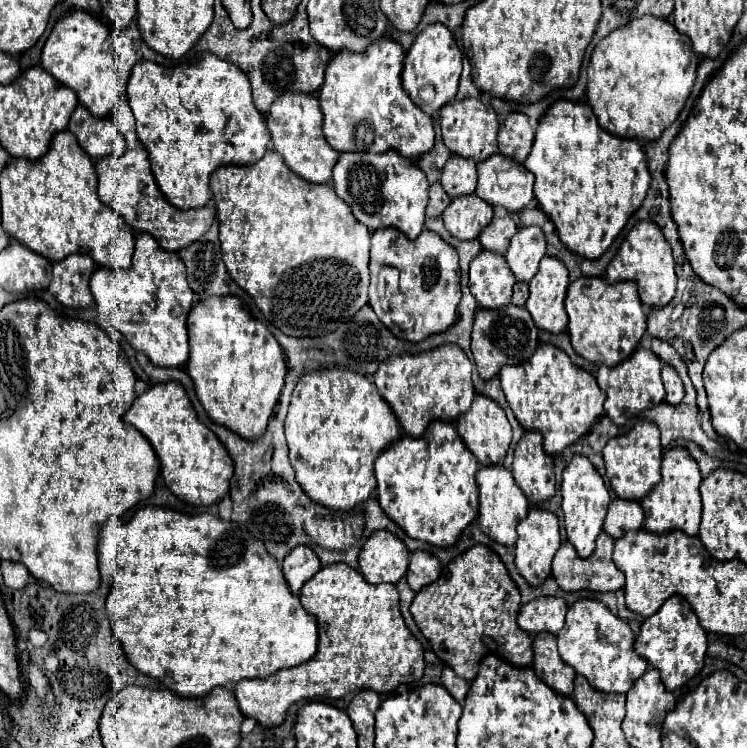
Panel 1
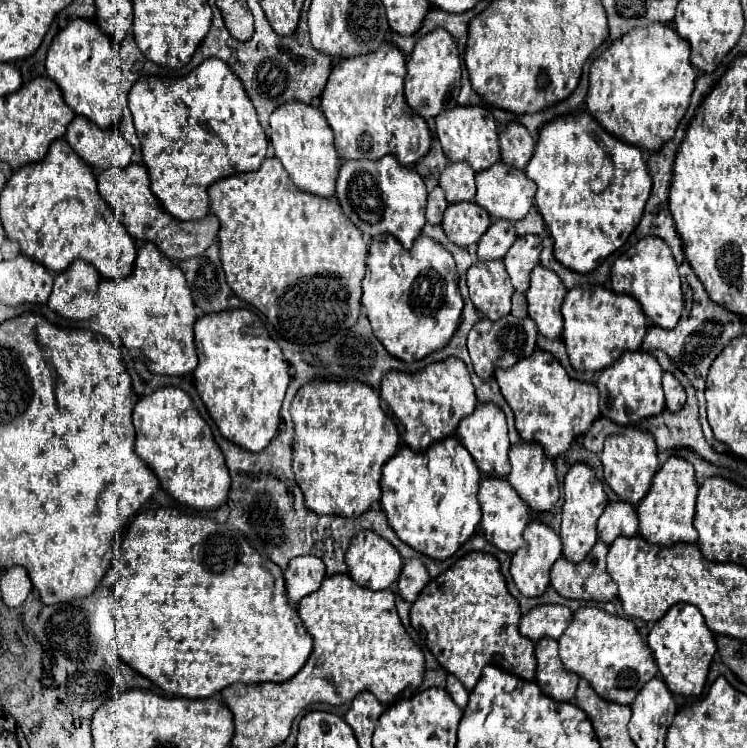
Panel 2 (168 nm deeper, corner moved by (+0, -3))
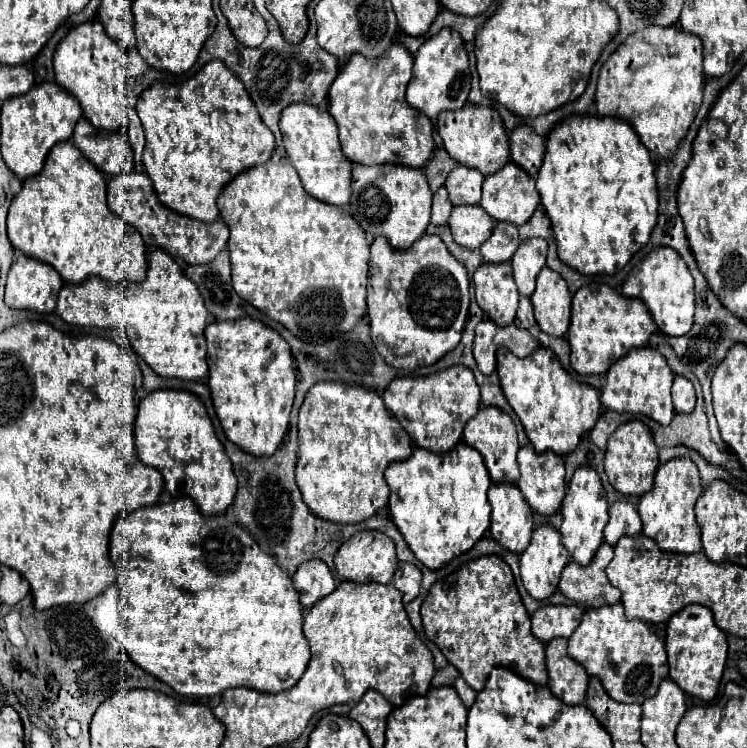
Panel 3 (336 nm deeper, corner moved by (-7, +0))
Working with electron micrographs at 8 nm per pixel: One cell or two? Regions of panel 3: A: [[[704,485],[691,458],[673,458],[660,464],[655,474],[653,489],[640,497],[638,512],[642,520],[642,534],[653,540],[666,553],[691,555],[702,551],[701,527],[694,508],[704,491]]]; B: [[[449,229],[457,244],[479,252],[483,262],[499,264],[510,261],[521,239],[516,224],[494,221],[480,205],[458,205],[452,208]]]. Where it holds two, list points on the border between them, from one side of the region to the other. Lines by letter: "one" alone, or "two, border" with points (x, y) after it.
A: one
B: two, border (496, 221), (490, 235), (477, 250)

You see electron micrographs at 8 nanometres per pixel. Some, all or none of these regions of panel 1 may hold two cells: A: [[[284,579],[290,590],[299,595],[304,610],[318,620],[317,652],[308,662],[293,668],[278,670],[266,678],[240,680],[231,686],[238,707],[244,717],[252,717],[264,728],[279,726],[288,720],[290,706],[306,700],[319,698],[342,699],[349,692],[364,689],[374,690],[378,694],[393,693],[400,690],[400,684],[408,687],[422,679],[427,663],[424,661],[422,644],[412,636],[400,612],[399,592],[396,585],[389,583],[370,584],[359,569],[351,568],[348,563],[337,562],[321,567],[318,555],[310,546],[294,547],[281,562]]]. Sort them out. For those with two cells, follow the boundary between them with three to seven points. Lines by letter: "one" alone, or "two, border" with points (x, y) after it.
A: two, border (321, 567), (301, 586), (299, 594)

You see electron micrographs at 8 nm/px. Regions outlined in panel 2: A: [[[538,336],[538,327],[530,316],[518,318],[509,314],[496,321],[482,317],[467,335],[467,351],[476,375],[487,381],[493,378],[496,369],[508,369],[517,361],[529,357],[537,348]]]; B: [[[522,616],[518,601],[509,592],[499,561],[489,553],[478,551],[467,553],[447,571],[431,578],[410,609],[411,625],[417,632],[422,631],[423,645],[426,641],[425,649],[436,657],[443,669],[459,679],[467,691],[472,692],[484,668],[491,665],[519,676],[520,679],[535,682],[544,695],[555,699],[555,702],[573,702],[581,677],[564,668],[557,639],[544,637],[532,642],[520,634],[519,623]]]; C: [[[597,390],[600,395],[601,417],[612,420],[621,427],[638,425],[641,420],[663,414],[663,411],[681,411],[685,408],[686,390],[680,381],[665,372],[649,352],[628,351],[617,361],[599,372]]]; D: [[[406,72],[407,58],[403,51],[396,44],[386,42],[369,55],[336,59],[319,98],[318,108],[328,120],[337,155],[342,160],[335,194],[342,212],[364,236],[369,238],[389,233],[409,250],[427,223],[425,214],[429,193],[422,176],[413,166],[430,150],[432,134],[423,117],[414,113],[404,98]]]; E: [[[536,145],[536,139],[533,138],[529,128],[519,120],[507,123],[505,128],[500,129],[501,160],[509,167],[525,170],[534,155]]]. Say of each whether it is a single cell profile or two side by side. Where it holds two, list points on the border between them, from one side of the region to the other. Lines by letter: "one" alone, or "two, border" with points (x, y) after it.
A: one
B: two, border (535, 642), (536, 662), (535, 682)
C: two, border (664, 371), (661, 383), (666, 409)
D: two, border (342, 161), (357, 158), (375, 160), (391, 154), (399, 162), (412, 168)
E: one

